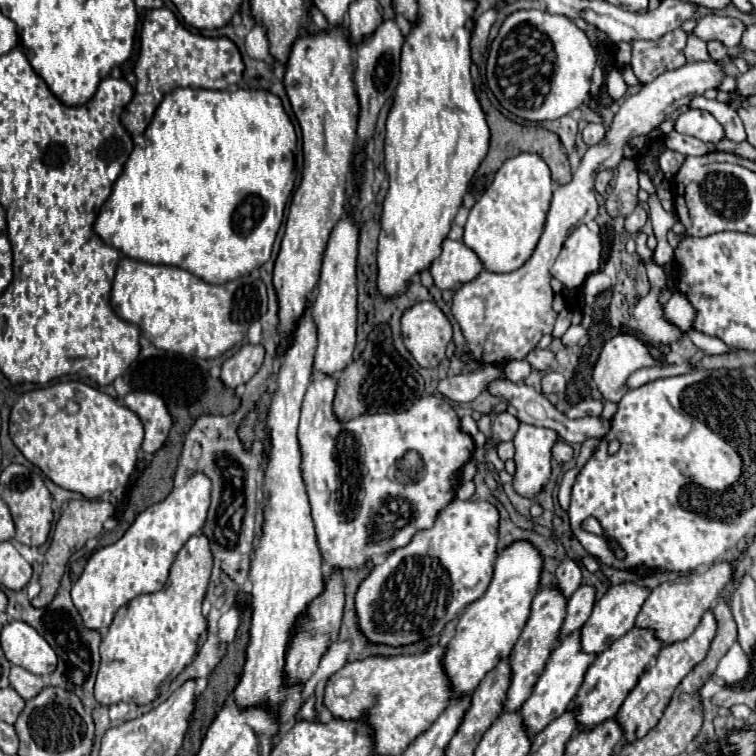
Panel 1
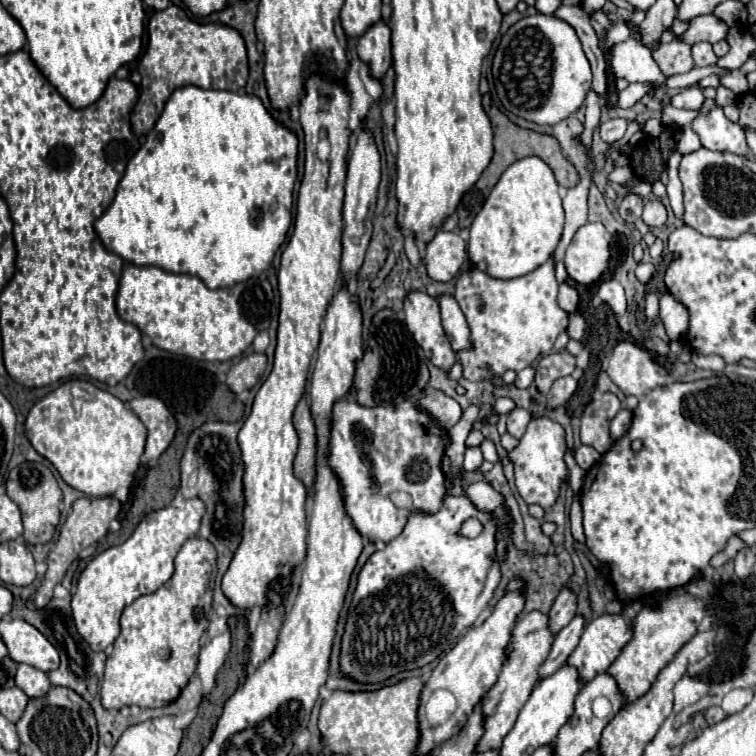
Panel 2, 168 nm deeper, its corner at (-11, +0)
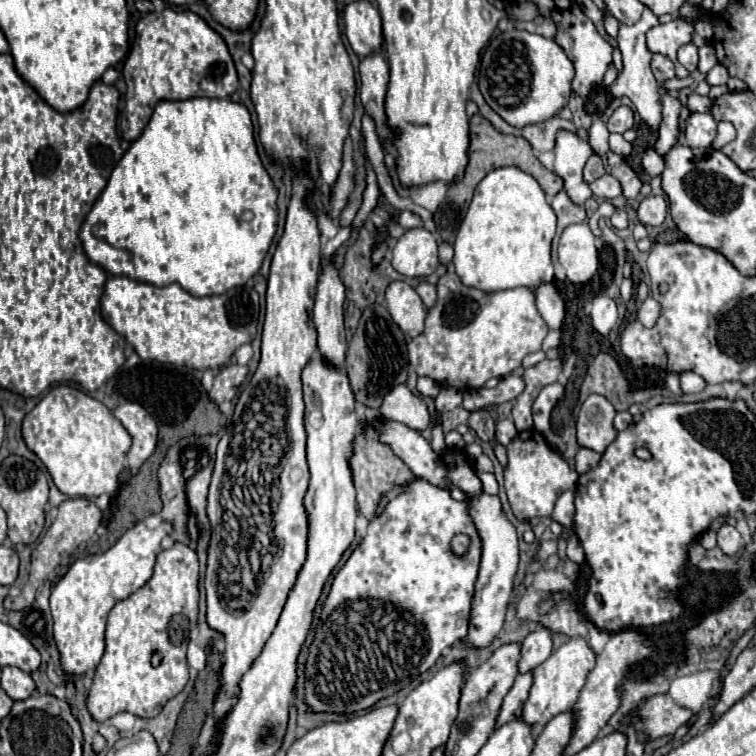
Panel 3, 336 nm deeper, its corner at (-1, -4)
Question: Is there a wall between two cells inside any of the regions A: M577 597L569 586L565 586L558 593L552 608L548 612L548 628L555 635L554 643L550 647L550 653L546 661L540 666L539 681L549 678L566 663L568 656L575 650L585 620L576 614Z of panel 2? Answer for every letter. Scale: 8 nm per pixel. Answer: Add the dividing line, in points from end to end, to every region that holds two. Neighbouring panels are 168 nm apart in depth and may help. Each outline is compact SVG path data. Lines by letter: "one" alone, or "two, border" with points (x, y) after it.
A: two, border (575, 615), (565, 626), (555, 635)

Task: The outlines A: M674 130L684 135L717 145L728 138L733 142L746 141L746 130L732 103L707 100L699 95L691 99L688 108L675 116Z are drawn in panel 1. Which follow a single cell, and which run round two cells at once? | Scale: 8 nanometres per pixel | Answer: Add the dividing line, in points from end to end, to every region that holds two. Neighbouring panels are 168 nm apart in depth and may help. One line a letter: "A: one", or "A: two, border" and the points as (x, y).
A: two, border (688, 107), (708, 111), (724, 129), (726, 136)

